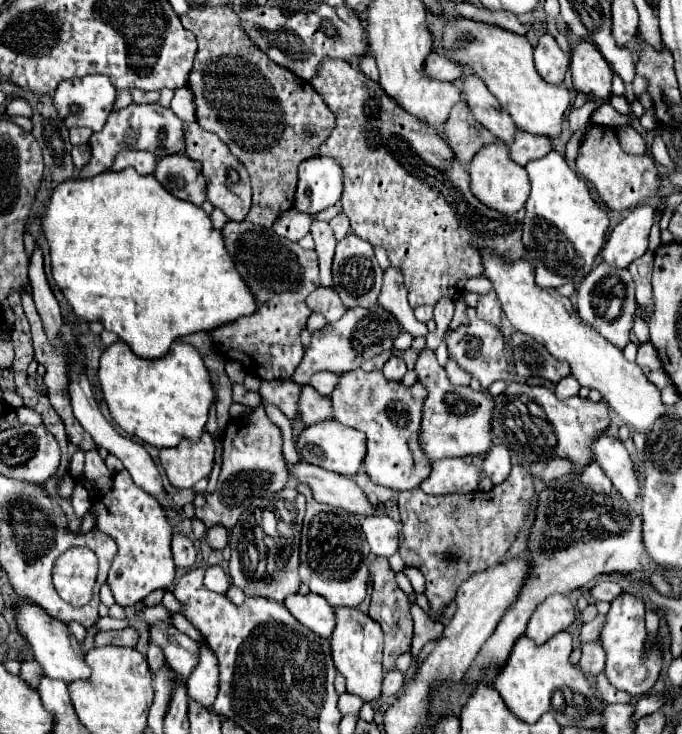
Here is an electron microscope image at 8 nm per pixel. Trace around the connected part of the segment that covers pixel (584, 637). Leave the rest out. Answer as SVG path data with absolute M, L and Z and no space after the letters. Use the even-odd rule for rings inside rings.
M600 613L594 621L582 625L582 629L580 629L580 633L578 633L580 643L590 643L590 641L596 641L596 639L598 639L600 629L602 629L602 625L604 625L604 617L606 617L606 615Z

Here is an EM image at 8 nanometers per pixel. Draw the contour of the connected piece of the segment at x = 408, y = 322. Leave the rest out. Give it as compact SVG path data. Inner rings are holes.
M392 265L384 273L384 285L382 293L378 297L378 303L390 311L390 315L400 323L400 329L410 333L412 337L426 337L428 329L422 321L418 321L412 313L412 307L406 299L406 287L402 283L402 273L394 269Z

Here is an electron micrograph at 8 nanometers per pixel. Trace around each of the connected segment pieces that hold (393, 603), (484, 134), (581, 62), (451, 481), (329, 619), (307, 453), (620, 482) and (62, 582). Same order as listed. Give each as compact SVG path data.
M376 557L370 565L370 577L374 583L372 589L372 603L368 615L380 623L384 631L384 671L394 669L394 661L400 653L410 649L412 643L412 617L410 617L410 601L406 593L396 585L394 581L394 571L388 565L386 557Z
M464 99L452 109L448 123L444 125L444 135L460 165L468 165L484 145L496 141L496 135L492 135L486 127L480 127L480 123L472 117Z
M580 41L570 55L570 71L574 87L582 93L590 93L596 99L608 99L612 95L610 81L612 69L602 57L596 45L590 41Z
M438 459L432 463L432 473L420 483L420 489L430 495L472 493L480 481L480 467L466 465L464 459Z
M308 593L308 595L288 595L288 599L284 599L284 607L310 631L314 631L316 635L328 639L332 635L334 629L334 609L326 603L324 597L316 595L316 593Z
M334 419L308 425L298 435L296 447L298 447L298 453L300 453L300 457L304 461L308 461L312 465L318 465L318 467L324 467L328 471L346 475L346 477L352 477L352 475L356 475L360 471L364 455L366 455L364 433L360 433L356 429L350 429L350 427L344 427L342 423L336 423Z
M602 433L594 443L594 461L602 467L626 501L636 501L640 495L640 483L636 479L634 463L622 441Z
M72 549L54 567L54 587L70 605L86 605L96 581L96 555L90 549Z

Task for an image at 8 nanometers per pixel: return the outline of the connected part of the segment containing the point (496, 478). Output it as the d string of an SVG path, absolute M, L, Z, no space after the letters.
M492 445L488 453L484 453L482 459L482 475L490 477L494 485L502 483L508 477L512 463L510 463L510 451L504 445Z

